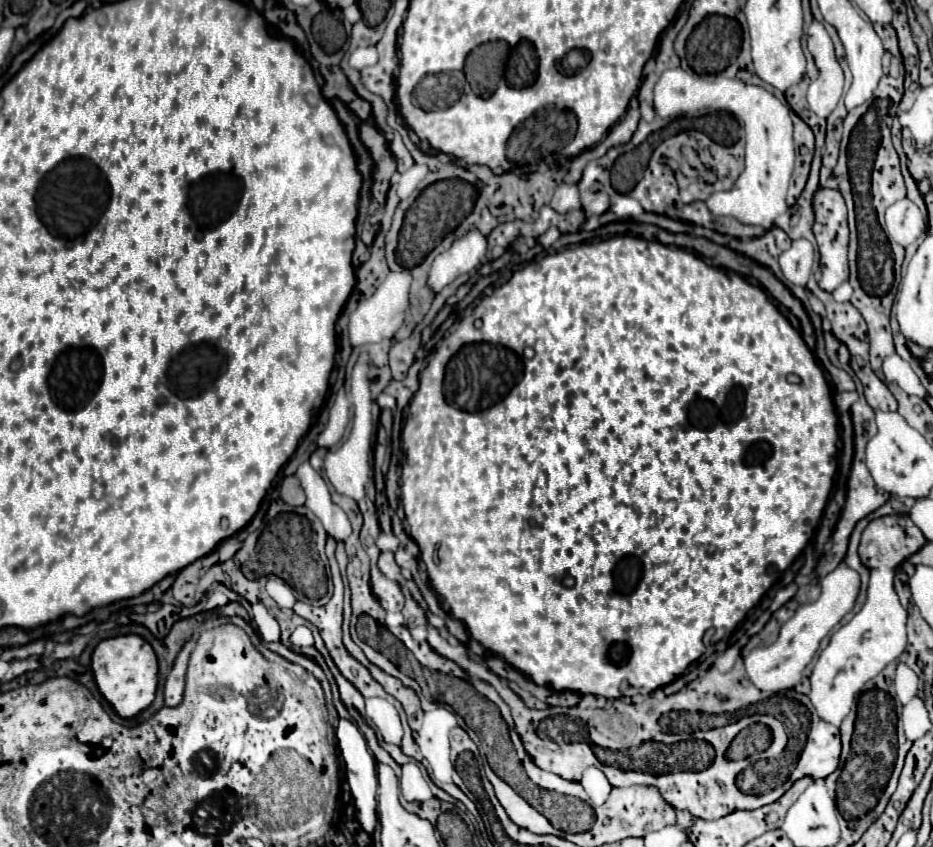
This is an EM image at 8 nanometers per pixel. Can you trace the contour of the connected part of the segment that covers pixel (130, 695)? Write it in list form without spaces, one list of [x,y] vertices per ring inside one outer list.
[[[119,635],[103,639],[91,659],[95,681],[103,697],[121,717],[133,717],[151,705],[157,691],[157,657],[153,647],[139,635]]]

